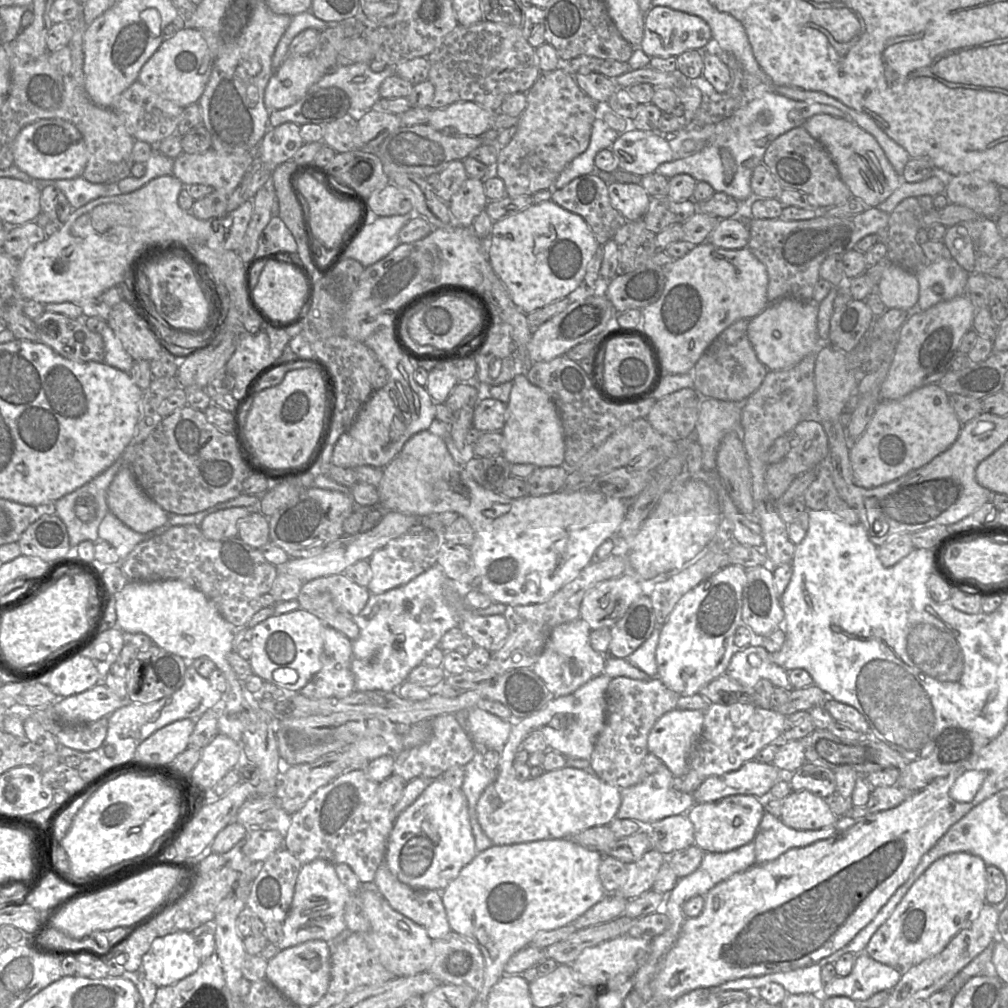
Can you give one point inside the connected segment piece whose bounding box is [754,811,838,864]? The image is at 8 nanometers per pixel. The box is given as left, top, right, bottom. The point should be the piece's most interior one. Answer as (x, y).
(773, 838)

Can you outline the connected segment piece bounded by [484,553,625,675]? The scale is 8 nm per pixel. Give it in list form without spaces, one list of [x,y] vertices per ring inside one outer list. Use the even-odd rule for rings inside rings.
[[[611,553],[600,562],[588,564],[543,603],[506,605],[503,615],[508,624],[508,636],[496,651],[491,652],[489,662],[484,669],[500,675],[514,668],[531,668],[541,656],[553,628],[580,618],[580,605],[585,593],[599,582],[623,575],[624,571],[623,558]]]

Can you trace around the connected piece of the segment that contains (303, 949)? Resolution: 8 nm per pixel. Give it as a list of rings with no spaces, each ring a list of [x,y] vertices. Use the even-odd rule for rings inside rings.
[[[310,940],[279,952],[267,962],[266,979],[289,1001],[301,1007],[317,1004],[326,994],[330,981],[331,945]]]

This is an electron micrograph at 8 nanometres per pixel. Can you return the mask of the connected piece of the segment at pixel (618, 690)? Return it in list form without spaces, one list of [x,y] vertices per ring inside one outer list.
[[[625,676],[612,678],[607,690],[605,727],[596,738],[590,757],[590,769],[604,782],[619,789],[634,786],[648,775],[643,760],[649,753],[648,735],[655,722],[673,710],[681,695],[666,687],[658,678],[638,680]]]

